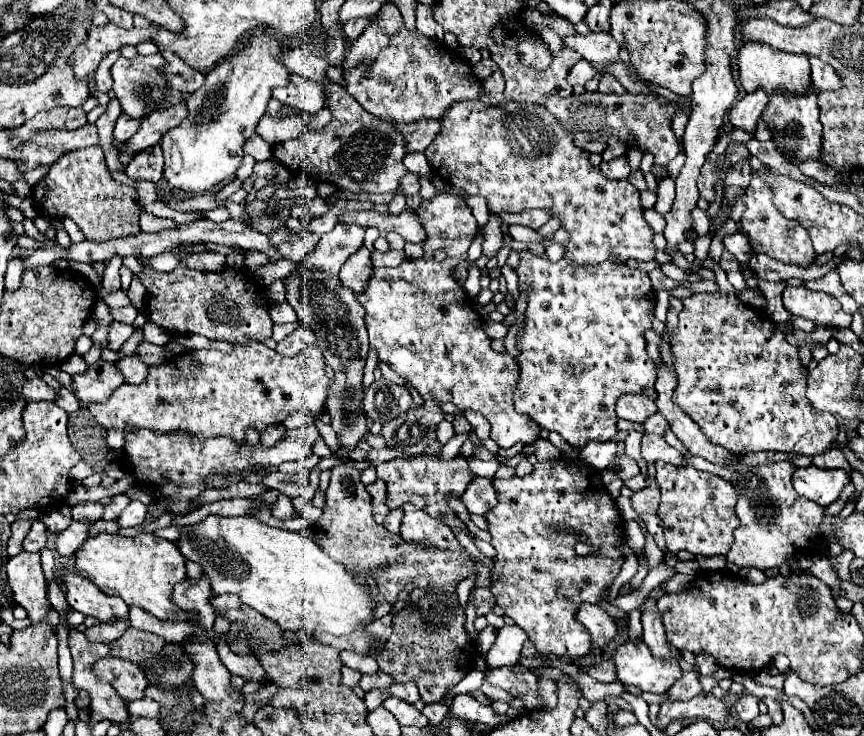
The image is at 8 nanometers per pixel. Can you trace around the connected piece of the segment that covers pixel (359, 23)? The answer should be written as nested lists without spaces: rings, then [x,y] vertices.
[[[367,18],[349,20],[349,22],[343,26],[343,32],[345,32],[347,40],[349,40],[349,42],[353,42],[353,40],[357,40],[357,38],[361,36],[361,32],[363,32],[363,28],[365,28],[365,26],[367,26]]]

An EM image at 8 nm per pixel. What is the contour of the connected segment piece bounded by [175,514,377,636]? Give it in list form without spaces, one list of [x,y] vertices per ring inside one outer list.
[[[211,514],[193,526],[183,526],[179,532],[181,536],[175,542],[177,548],[187,560],[203,566],[213,594],[237,594],[245,606],[273,620],[285,632],[329,632],[335,636],[347,636],[373,622],[371,600],[377,592],[375,582],[367,580],[367,584],[357,584],[357,580],[345,572],[343,564],[331,560],[311,538],[299,532],[271,528],[249,514],[235,518]]]

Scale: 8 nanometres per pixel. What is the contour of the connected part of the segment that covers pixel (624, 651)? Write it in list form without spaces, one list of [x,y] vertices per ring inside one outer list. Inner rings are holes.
[[[627,642],[617,648],[613,662],[617,666],[617,678],[623,684],[633,684],[645,692],[665,694],[675,684],[683,670],[679,662],[653,658],[645,642]]]

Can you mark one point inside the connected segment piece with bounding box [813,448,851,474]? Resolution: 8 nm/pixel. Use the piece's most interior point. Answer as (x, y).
(832, 457)

